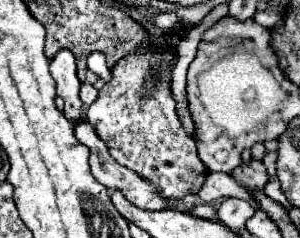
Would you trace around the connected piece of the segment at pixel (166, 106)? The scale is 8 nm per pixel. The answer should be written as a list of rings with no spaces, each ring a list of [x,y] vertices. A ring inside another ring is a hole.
[[[170,30],[164,46],[138,46],[136,52],[118,60],[112,68],[112,80],[100,88],[96,102],[86,112],[86,120],[106,142],[114,160],[134,170],[144,180],[150,180],[162,198],[198,194],[206,180],[206,166],[198,158],[194,138],[182,130],[172,98],[172,70],[182,38],[178,30]]]

